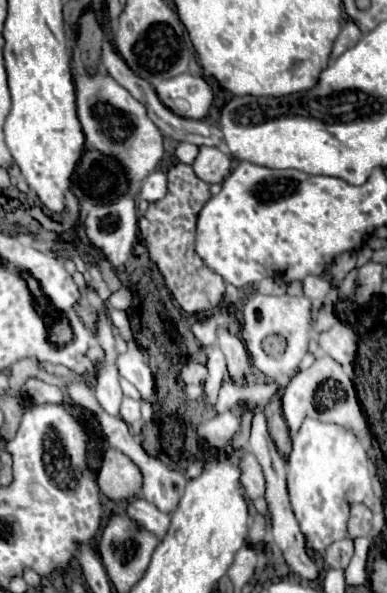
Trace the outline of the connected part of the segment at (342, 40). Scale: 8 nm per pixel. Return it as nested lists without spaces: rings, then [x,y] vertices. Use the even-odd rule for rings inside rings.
[[[353,20],[345,22],[343,30],[339,32],[339,36],[337,36],[335,44],[333,44],[333,50],[331,50],[331,60],[339,58],[339,54],[343,54],[343,50],[349,50],[351,46],[355,46],[355,42],[359,42],[359,38],[361,38],[361,32],[359,32],[357,24],[355,24]]]

